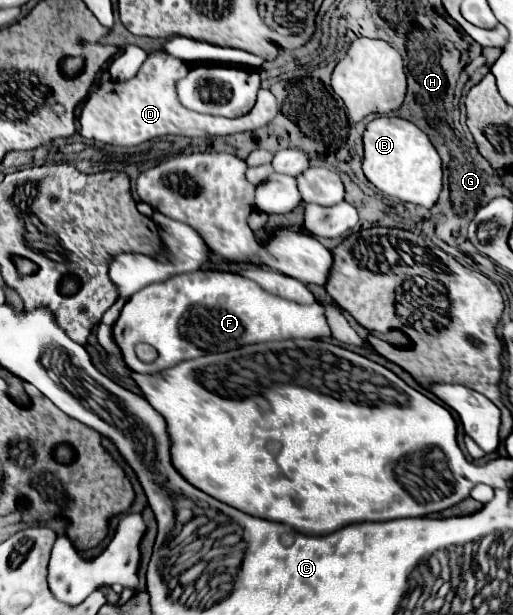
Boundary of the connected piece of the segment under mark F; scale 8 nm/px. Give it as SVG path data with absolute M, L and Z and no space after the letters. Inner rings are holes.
M196 270L178 274L174 278L168 278L158 284L150 284L142 290L138 290L124 306L118 322L114 324L114 340L122 348L126 364L140 374L152 374L162 372L166 368L172 368L174 364L182 360L200 358L204 354L212 352L226 352L240 348L242 344L256 344L256 342L268 342L268 340L286 340L286 338L330 338L330 328L324 316L324 310L318 302L304 306L296 302L288 302L280 296L268 294L252 280L246 280L240 274L234 272L222 272L222 270ZM138 342L148 342L158 350L158 360L152 364L146 364L138 360L134 346Z

